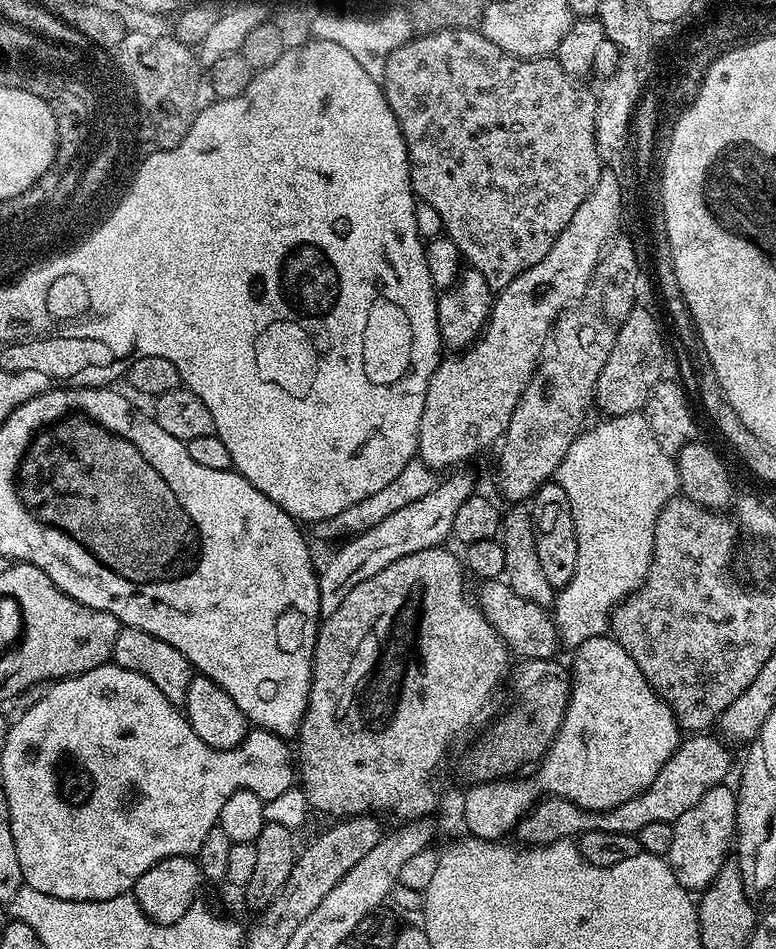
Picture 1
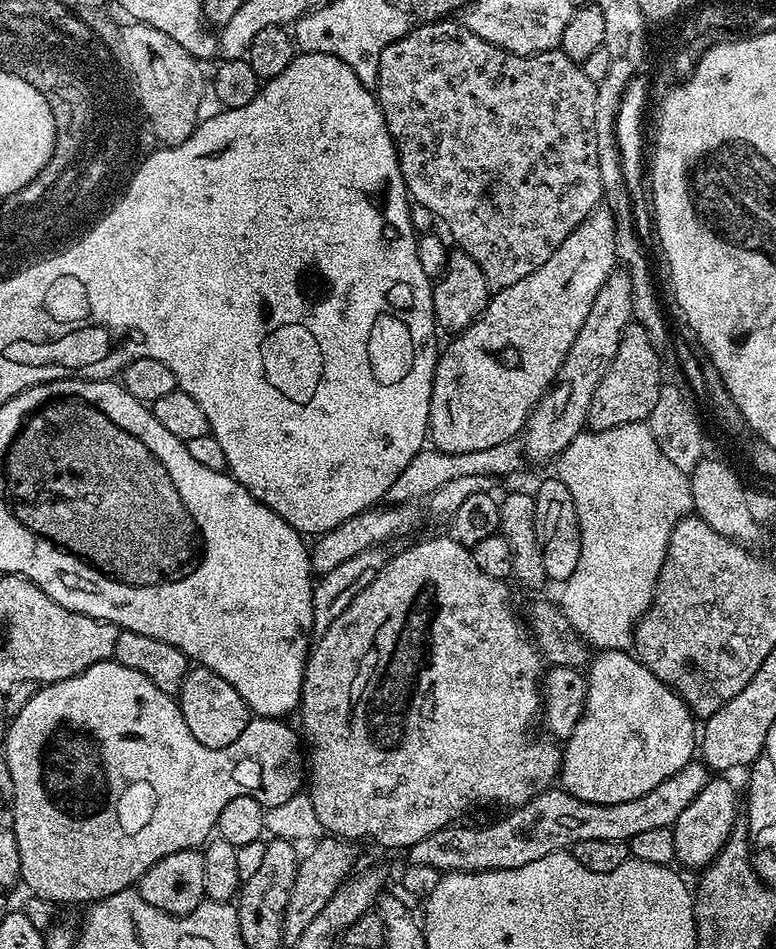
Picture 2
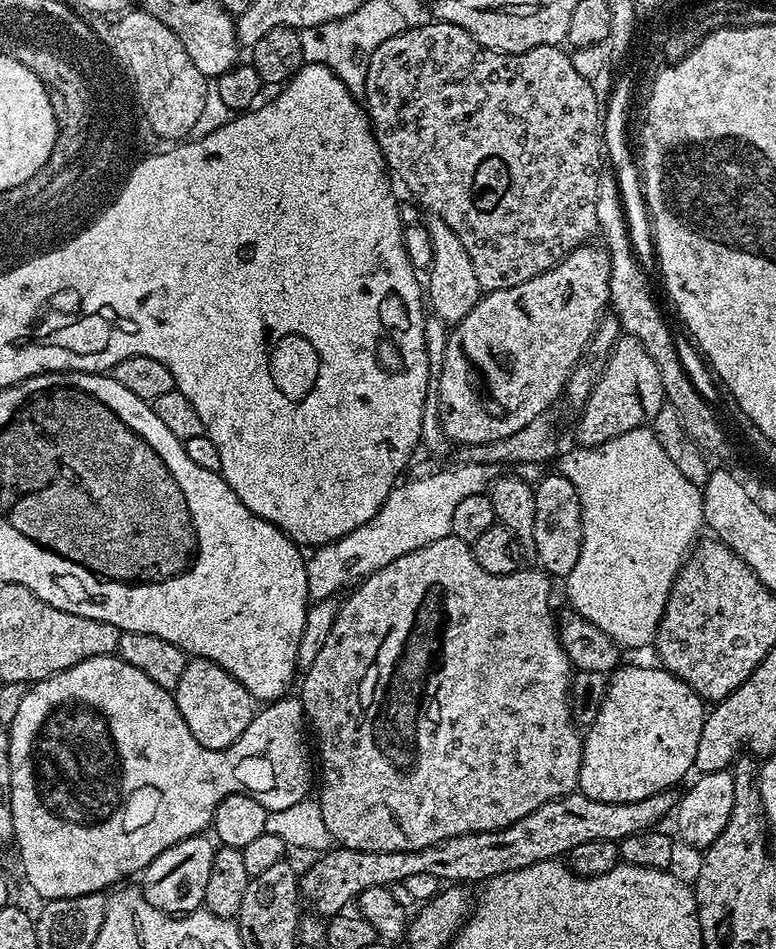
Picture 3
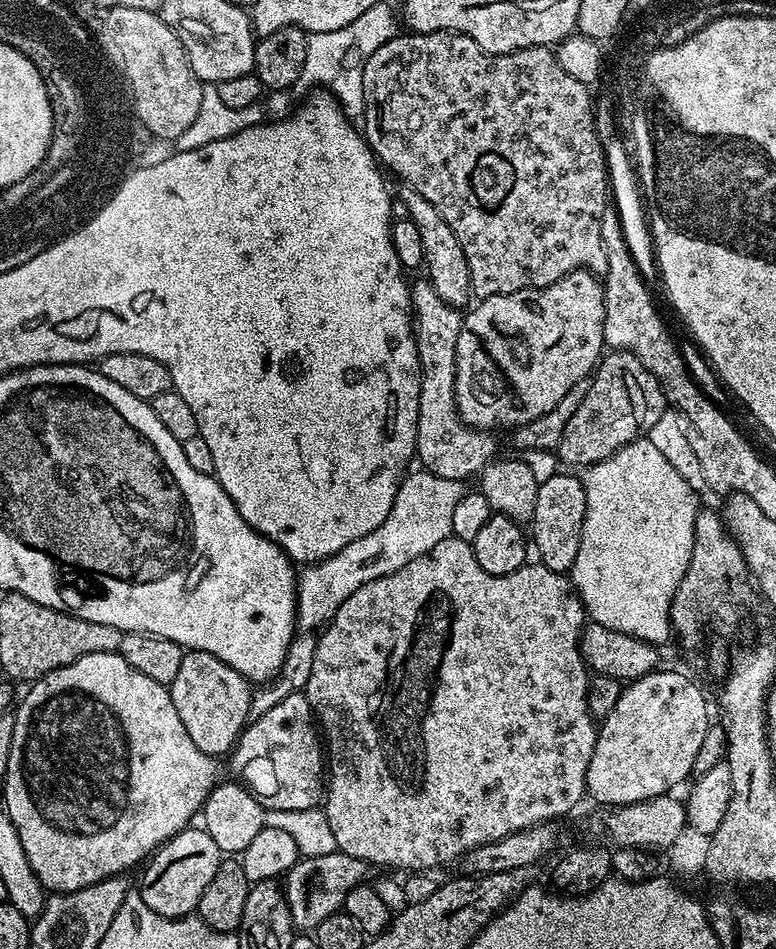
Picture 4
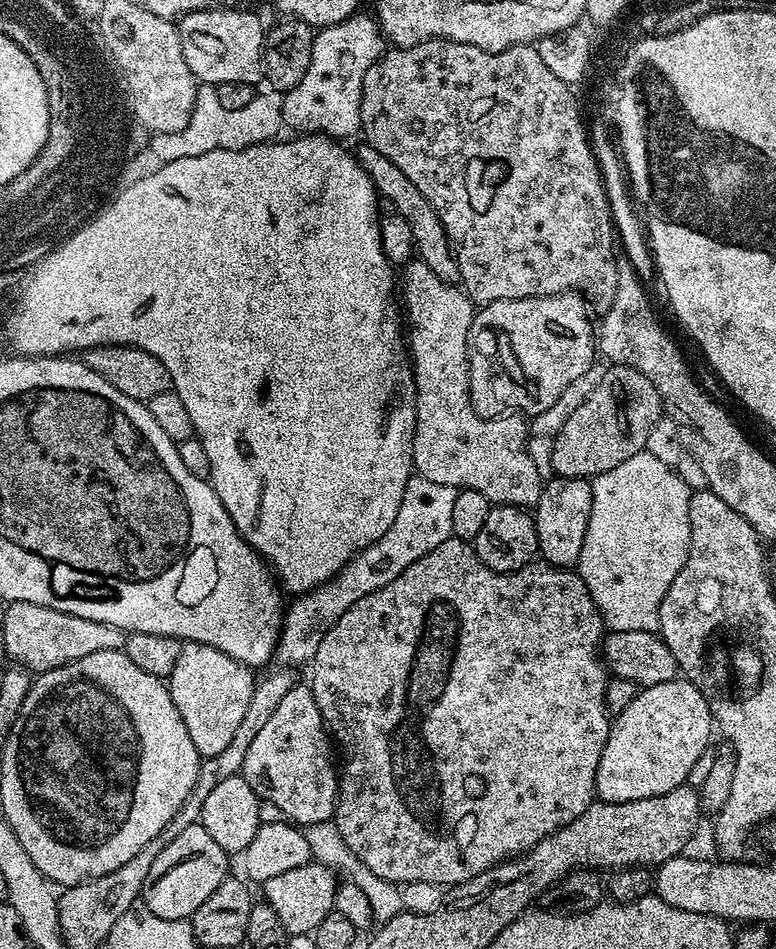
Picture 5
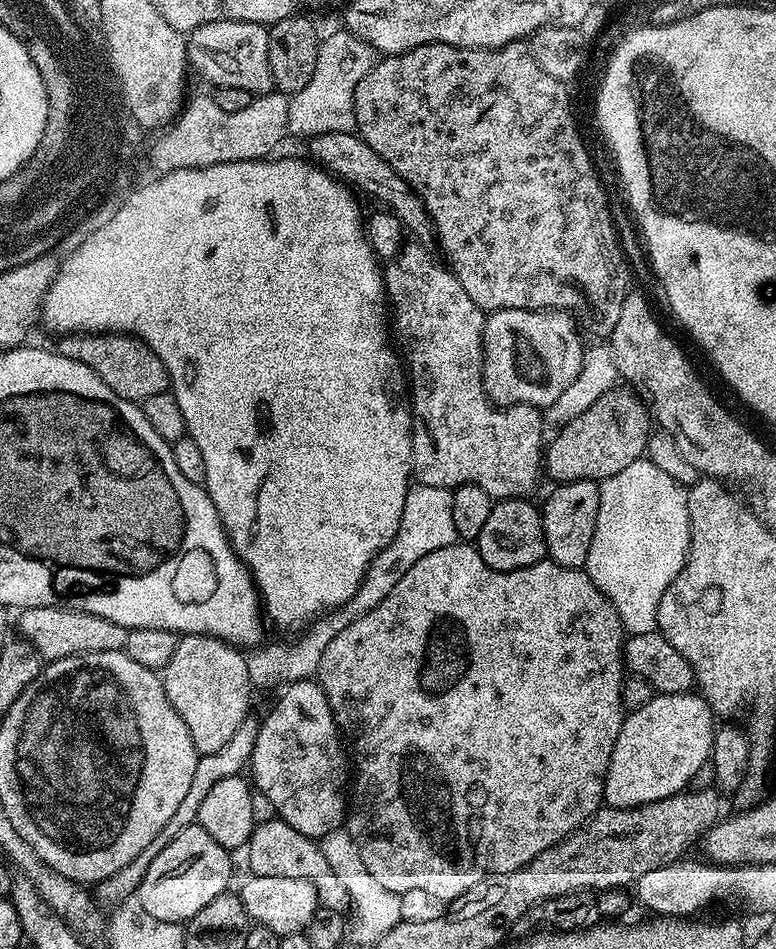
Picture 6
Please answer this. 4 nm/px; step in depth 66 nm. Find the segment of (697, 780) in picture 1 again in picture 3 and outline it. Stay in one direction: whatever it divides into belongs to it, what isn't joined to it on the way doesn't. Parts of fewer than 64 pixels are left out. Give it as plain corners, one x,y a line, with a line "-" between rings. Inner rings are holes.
577,790
568,796
563,796
557,800
546,802
538,806
526,818
518,818
510,826
502,830
493,832
471,832
462,834
454,838
446,838
434,846
426,846
422,850
406,850
405,852
367,852
366,850
350,850
339,846
323,853
305,872
300,876
300,891
303,899
312,903
312,908
323,918
331,918
337,914
343,913
348,903
355,901
370,886
389,887
403,882
410,878
410,874
434,874
441,882
459,882
464,886
472,886
475,880
487,882
492,880
498,874
506,874
514,870
522,870
526,866
534,866
543,860
554,860
563,857
574,846
581,842
590,842
591,840
615,840
619,842
630,834
647,832
655,829
656,824
664,815
671,813
675,809
678,800
671,791
659,792
650,798
642,798
638,802
629,804
615,804
614,802
598,802
592,800
583,792

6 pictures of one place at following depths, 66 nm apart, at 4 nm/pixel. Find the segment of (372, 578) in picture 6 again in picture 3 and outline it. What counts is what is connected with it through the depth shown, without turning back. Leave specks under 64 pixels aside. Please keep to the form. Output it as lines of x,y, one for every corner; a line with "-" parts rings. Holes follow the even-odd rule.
457,464
457,468
444,468
417,480
405,479
397,483
374,518
334,542
319,545
313,551
316,553
306,560
309,597
313,601
333,599
340,594
336,592
342,591
344,584
351,580
356,582
371,576
390,566
390,562
402,558
402,554
410,554
422,546
430,546
430,542
438,542
438,538
452,535
454,510
461,504
462,498
487,493
498,479
495,464

